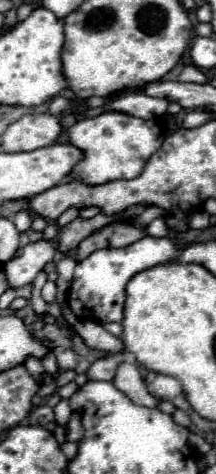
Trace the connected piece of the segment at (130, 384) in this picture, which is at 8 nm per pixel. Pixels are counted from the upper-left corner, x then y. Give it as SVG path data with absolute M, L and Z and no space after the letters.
M122 363L116 371L116 377L112 381L132 403L144 405L144 407L156 407L158 399L152 397L146 389L146 383L138 371L136 363Z

